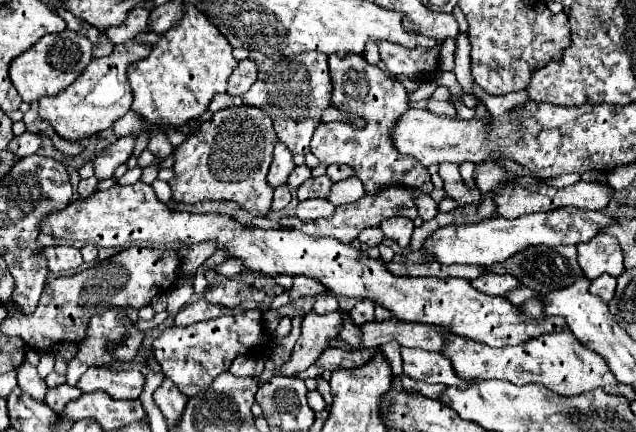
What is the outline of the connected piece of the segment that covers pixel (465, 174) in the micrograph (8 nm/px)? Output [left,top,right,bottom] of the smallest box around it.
[460,162,476,188]

